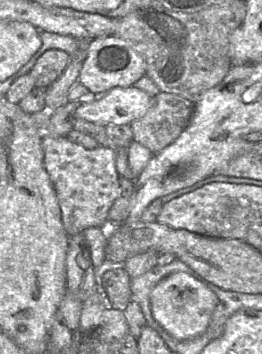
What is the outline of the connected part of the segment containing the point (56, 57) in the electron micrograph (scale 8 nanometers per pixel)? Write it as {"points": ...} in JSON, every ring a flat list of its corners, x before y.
{"points":[[60,49,45,51,28,72,35,80,35,87,47,88,66,69,70,55]]}

